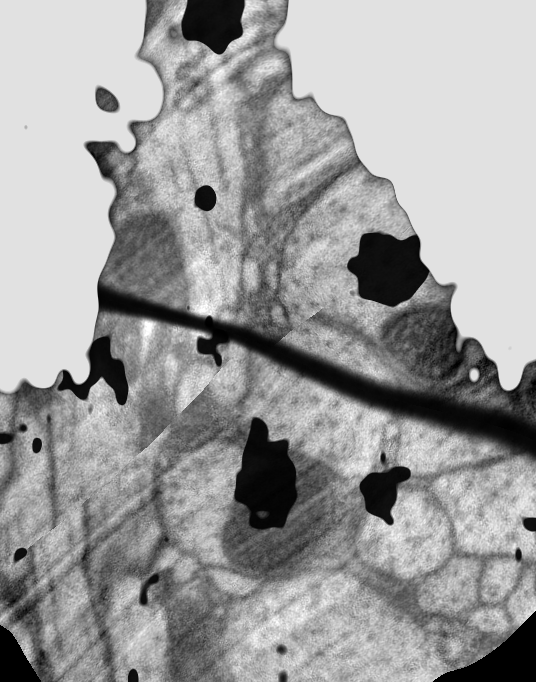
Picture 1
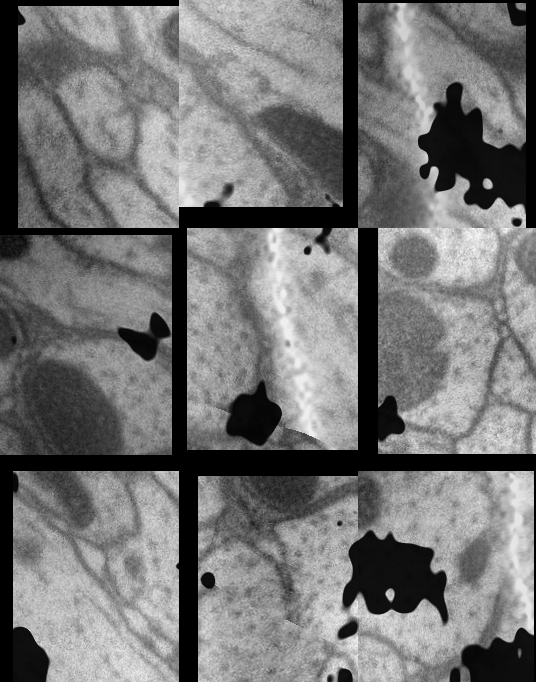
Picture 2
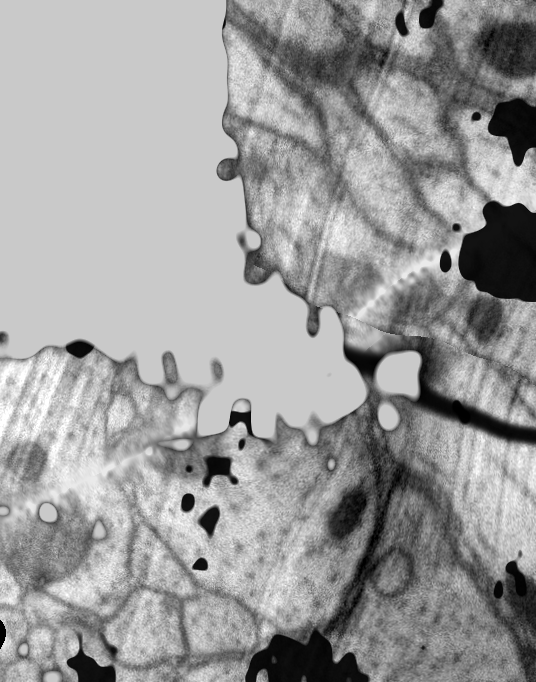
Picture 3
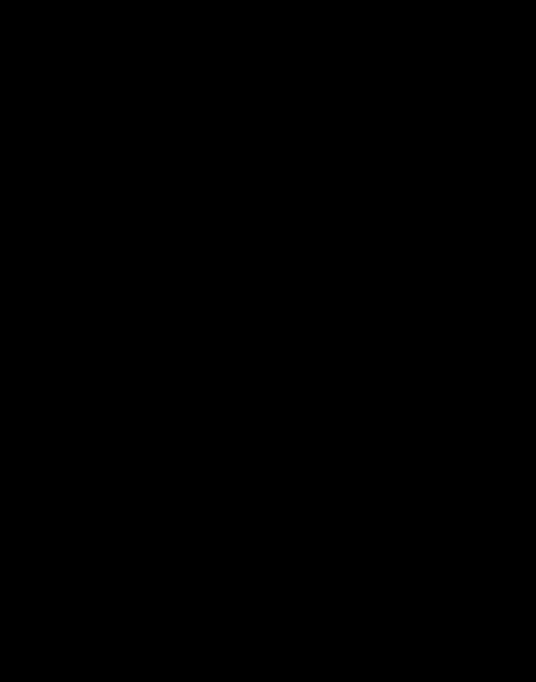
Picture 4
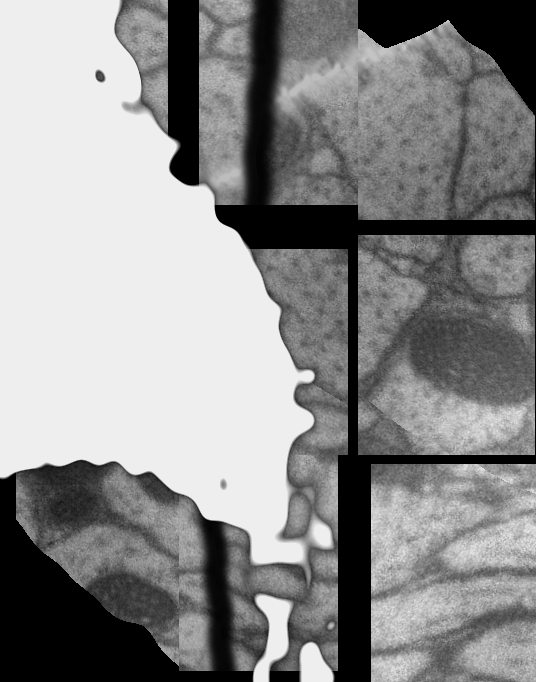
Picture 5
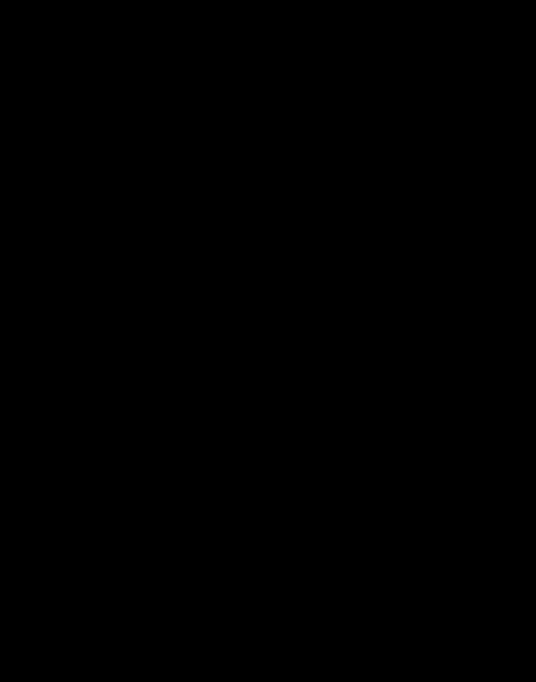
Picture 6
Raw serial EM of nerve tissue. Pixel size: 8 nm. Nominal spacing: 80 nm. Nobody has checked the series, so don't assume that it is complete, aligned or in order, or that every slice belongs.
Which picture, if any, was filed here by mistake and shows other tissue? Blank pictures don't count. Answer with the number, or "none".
none

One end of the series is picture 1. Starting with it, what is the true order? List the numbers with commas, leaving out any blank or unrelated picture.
1, 5, 3, 2

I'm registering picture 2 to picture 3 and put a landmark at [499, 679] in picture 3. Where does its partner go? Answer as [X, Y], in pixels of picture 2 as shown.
[259, 197]

